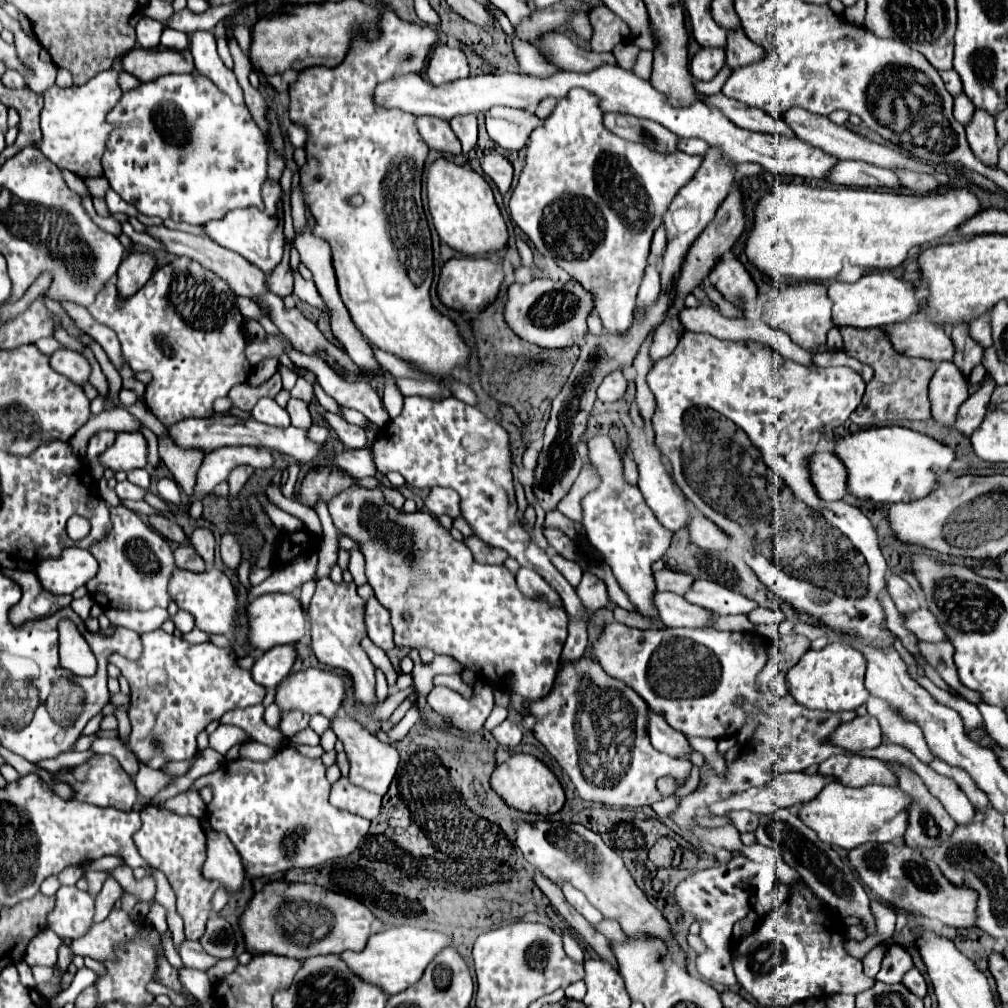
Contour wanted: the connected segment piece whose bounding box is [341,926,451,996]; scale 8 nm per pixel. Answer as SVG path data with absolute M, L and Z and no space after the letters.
M397 926L383 930L379 934L373 934L361 952L343 952L341 958L347 962L347 966L361 974L367 982L373 982L381 986L383 990L389 990L389 994L399 994L407 990L409 986L417 984L429 966L429 962L447 946L451 946L451 938L437 930L417 928L417 926Z

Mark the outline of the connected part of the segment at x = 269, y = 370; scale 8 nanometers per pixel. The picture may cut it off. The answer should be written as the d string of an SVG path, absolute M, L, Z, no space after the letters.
M267 358L265 362L259 362L257 368L253 368L251 376L247 378L247 384L261 386L263 382L267 382L277 372L277 366L279 366L279 360L275 360L275 358Z

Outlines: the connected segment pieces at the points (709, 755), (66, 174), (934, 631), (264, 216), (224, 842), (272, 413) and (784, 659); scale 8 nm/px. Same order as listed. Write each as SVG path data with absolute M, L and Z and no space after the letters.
M687 738L689 746L705 756L705 762L711 764L719 774L725 772L725 760L717 754L717 742L711 738Z
M61 170L61 174L63 174L63 180L67 182L67 186L69 186L73 192L77 192L77 194L89 194L87 188L85 188L85 184L83 184L83 178L81 178L81 176L77 176L77 174L69 172L69 170Z
M919 608L915 612L903 614L903 624L921 640L927 640L927 642L945 640L945 632L937 626L937 620L927 608Z
M267 182L265 194L263 194L263 208L233 210L221 220L203 224L203 230L213 242L241 254L245 260L249 260L253 266L257 266L263 274L271 274L283 258L283 242L285 242L279 206L281 206L281 186Z
M221 832L207 836L207 860L203 866L203 876L207 880L217 880L229 894L243 890L245 870L241 856Z
M261 398L257 400L251 416L257 420L257 422L263 422L263 424L269 424L269 426L289 426L289 414L287 410L283 410L273 398Z
M777 636L769 646L769 658L779 670L789 670L809 650L811 642L805 636Z

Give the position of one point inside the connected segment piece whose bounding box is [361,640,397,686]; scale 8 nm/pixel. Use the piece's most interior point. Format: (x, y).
(376, 655)

